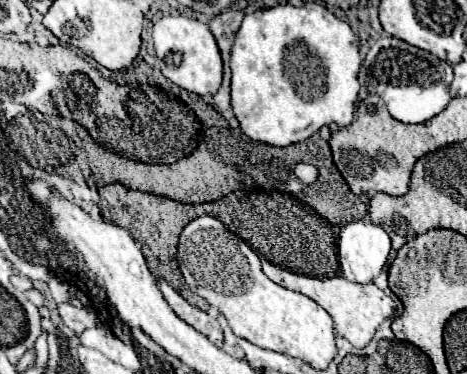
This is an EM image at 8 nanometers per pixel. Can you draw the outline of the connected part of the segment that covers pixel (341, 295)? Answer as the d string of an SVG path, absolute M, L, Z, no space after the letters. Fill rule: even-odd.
M263 260L263 272L275 284L289 288L289 290L295 290L295 292L301 292L301 294L309 296L311 300L315 300L319 306L323 306L329 312L329 316L333 318L337 334L343 336L345 340L349 340L355 348L365 348L369 344L369 340L373 338L377 326L385 318L391 318L395 314L395 302L383 290L379 290L373 282L355 284L343 276L331 276L331 278L303 276L303 274L295 274L295 272L285 270L285 268L279 268L279 266L271 264L269 260Z

